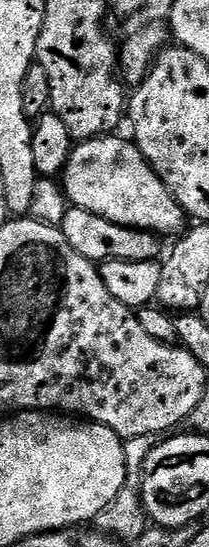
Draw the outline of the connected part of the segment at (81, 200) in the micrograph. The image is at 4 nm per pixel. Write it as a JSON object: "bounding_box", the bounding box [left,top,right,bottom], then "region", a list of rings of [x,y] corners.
{"bounding_box":[61,133,185,237],"region":[[[112,133],[97,139],[84,139],[72,150],[61,176],[68,204],[97,217],[105,217],[117,225],[154,231],[160,237],[182,232],[185,227],[183,206],[171,196],[161,177],[157,177],[134,142],[130,138],[119,137]]]}

